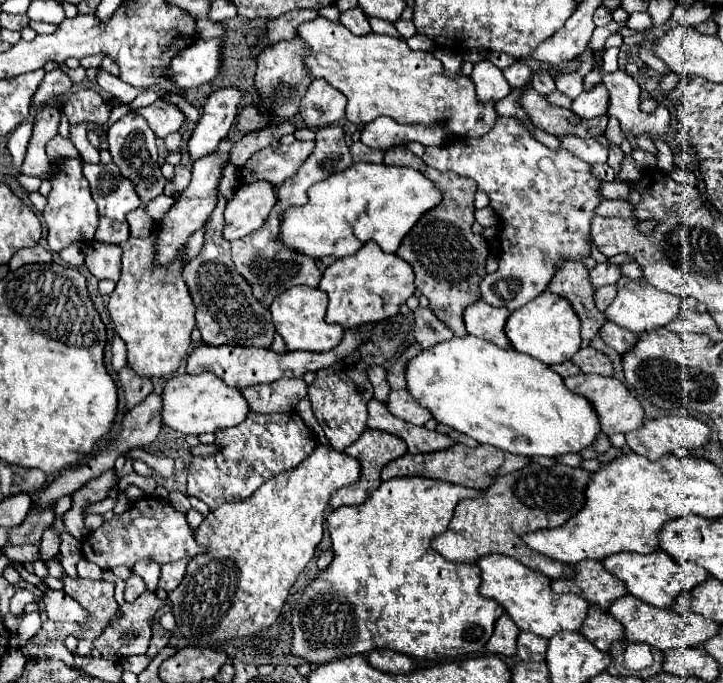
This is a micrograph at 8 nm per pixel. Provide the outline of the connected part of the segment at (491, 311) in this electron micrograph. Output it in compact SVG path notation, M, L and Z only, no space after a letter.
M477 301L465 309L465 327L469 335L487 339L501 349L511 349L511 343L505 335L505 323L509 319L505 307L493 307L485 301Z

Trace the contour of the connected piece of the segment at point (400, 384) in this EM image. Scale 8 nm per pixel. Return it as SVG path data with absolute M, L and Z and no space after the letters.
M411 345L409 349L405 349L403 353L401 353L401 357L395 361L395 365L391 367L391 371L389 371L389 383L391 383L391 387L393 389L405 389L407 387L407 379L405 379L405 367L407 367L407 363L409 363L409 359L411 357L415 357L415 355L419 355L423 349L419 347L419 345Z

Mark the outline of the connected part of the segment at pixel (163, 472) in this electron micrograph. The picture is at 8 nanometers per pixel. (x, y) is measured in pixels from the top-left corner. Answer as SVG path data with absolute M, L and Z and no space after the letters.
M134 449L124 455L126 459L141 459L163 478L167 478L174 472L174 459L151 455L143 449Z

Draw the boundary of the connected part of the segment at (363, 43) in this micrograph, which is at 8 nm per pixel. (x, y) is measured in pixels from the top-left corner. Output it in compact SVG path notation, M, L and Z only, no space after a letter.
M323 17L303 23L299 27L299 37L303 37L303 41L311 47L311 55L305 61L311 75L323 77L347 97L347 119L355 125L365 125L381 115L387 115L397 123L405 123L405 125L417 125L417 123L425 127L441 125L449 133L459 137L481 137L487 131L491 131L493 123L497 123L497 119L501 117L495 111L495 101L481 103L477 99L475 83L471 77L449 75L445 69L441 69L441 61L435 59L433 53L413 51L401 37L389 37L389 35L377 35L377 33L357 37L347 27L341 27L339 23L333 23Z

